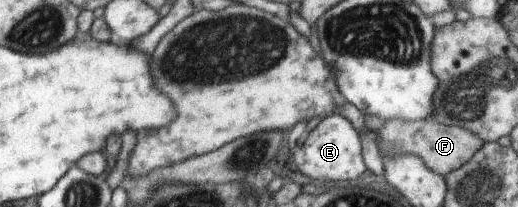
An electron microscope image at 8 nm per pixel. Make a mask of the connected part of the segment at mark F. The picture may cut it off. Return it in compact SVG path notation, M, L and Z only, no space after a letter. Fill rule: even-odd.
M386 119L382 127L371 135L383 158L416 155L430 171L442 176L465 165L484 145L484 141L478 139L472 131L458 126L445 126L433 120Z

